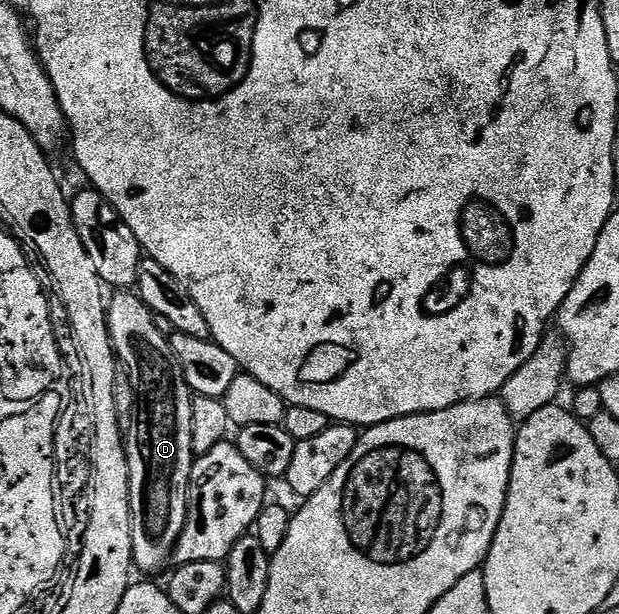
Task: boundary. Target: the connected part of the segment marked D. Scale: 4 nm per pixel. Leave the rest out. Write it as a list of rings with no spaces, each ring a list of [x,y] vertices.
[[[118,292],[109,299],[106,308],[106,327],[110,330],[110,344],[114,348],[117,361],[120,363],[121,369],[130,375],[130,383],[134,389],[134,422],[131,424],[128,433],[124,438],[126,447],[126,459],[128,460],[128,472],[130,473],[130,508],[131,508],[131,536],[132,536],[132,552],[134,553],[133,565],[143,570],[143,575],[154,576],[157,570],[162,570],[171,561],[174,546],[178,543],[180,532],[186,523],[186,495],[190,488],[190,473],[194,467],[194,459],[196,457],[192,448],[192,404],[190,403],[192,391],[187,386],[181,368],[178,367],[178,361],[173,352],[170,351],[170,339],[164,333],[163,327],[156,321],[156,316],[147,306],[142,303],[142,299],[134,292]]]

